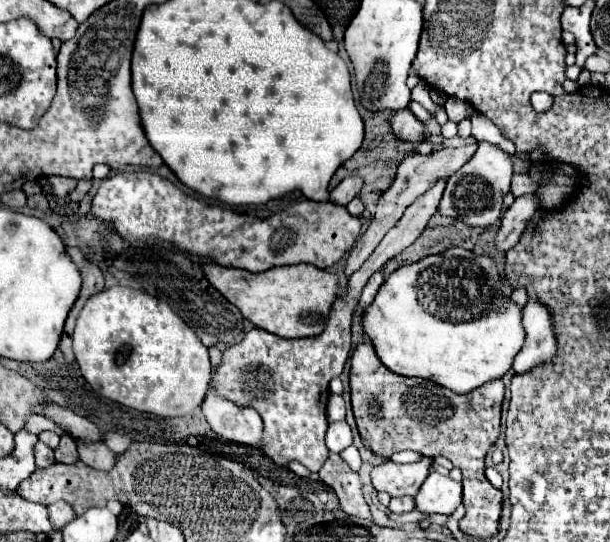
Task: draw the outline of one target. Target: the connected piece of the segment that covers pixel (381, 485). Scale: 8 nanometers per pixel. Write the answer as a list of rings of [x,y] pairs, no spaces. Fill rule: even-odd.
[[[425,456],[413,464],[395,464],[391,460],[385,460],[383,464],[373,468],[371,480],[373,480],[375,490],[383,490],[391,494],[393,498],[415,496],[423,480],[427,478],[431,464],[433,460]]]

